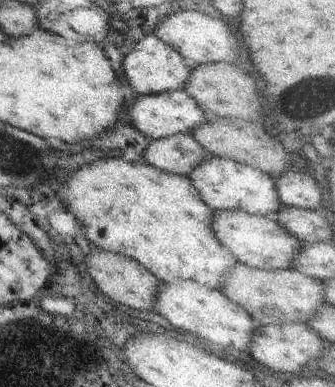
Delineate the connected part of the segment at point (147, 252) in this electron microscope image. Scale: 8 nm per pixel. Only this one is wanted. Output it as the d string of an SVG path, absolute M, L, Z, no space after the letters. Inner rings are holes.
M113 157L83 165L79 171L71 173L69 181L65 183L63 203L78 223L85 225L86 238L93 247L133 258L158 277L162 285L183 279L204 285L207 290L223 292L218 290L223 290L226 284L227 271L242 263L232 251L217 241L211 225L215 212L202 200L188 176L161 171L146 161L127 163L121 157Z

